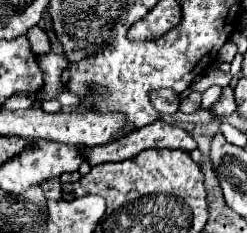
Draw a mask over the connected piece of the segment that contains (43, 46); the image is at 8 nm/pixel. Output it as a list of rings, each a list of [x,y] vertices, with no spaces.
[[[32,27],[28,33],[26,33],[30,45],[32,45],[32,51],[36,55],[46,55],[50,51],[50,39],[48,35],[40,29],[40,27]]]

